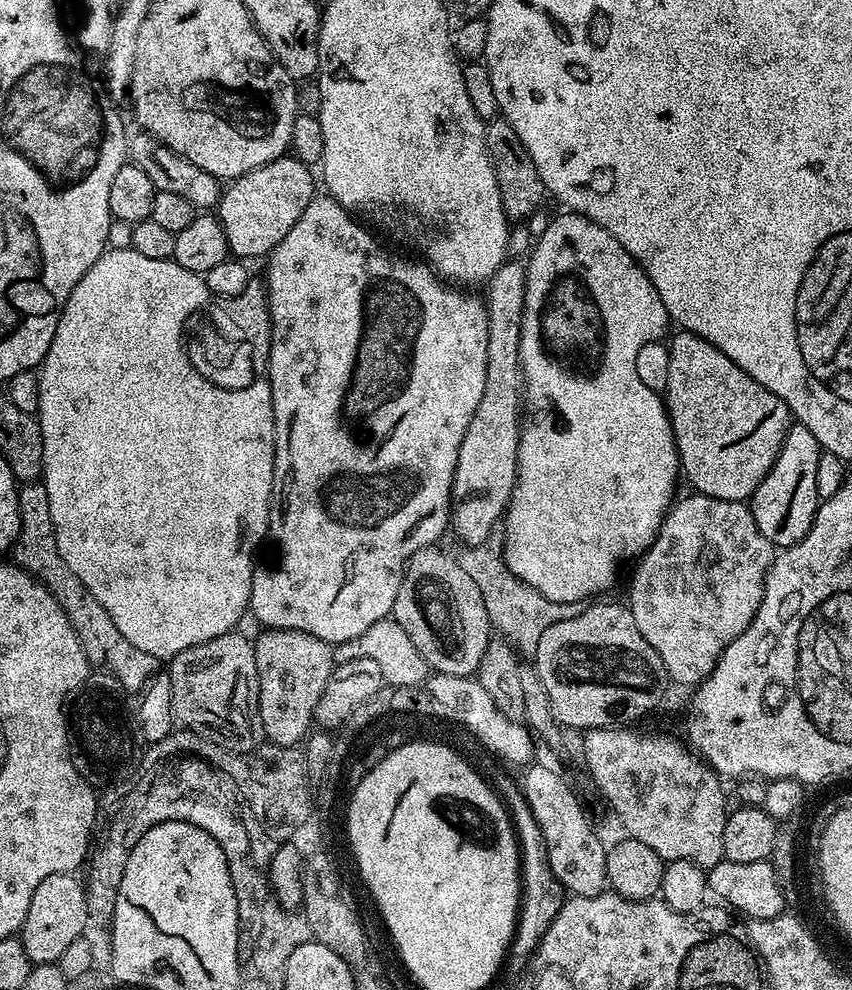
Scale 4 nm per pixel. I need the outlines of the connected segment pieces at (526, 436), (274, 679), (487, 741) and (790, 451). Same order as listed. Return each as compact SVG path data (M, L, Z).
M567 210L561 211L561 216L553 215L549 219L546 226L546 234L542 234L533 244L536 244L530 251L528 259L528 273L525 276L525 304L522 310L521 316L521 342L520 342L520 370L522 373L522 404L526 409L526 419L523 421L520 429L520 445L517 452L517 474L516 484L512 492L511 500L508 503L507 511L503 515L502 519L502 535L504 537L504 561L506 566L515 576L522 582L526 582L526 586L530 586L534 590L538 590L538 594L542 594L546 598L550 598L550 602L558 602L559 604L580 604L587 601L589 598L596 598L599 592L604 592L612 583L616 580L616 575L620 572L620 567L629 560L629 562L635 561L638 554L642 554L647 550L654 538L660 532L660 524L664 521L664 517L668 514L668 509L672 507L674 503L674 495L672 496L672 490L676 486L676 472L681 471L680 460L636 460L636 452L676 452L676 448L666 448L666 446L636 446L636 444L650 444L646 440L638 440L638 436L669 436L674 438L672 433L672 423L668 421L668 414L664 406L663 399L652 388L647 388L644 385L644 380L640 377L640 372L636 369L636 359L640 356L640 351L643 350L647 344L652 344L664 331L667 330L668 324L670 325L670 317L666 306L662 302L662 298L658 294L658 290L654 290L654 286L650 282L650 278L647 274L640 269L640 265L636 263L636 260L631 256L626 249L621 246L612 235L606 231L602 226L598 226L588 216L579 216L576 212L570 212Z
M273 628L265 629L261 633L258 638L255 637L253 648L255 664L258 666L259 714L262 718L264 734L271 743L295 747L307 737L313 727L317 702L336 667L335 649L333 645L322 642L320 638L306 634L304 631Z
M433 671L426 681L426 689L433 696L437 709L449 712L464 727L463 731L473 735L492 756L502 758L508 764L527 766L533 763L535 756L532 755L536 752L537 744L533 733L521 721L506 718L506 714L494 706L490 694L482 690L479 680L472 676Z
M793 423L784 435L774 466L768 471L766 478L762 478L762 482L756 487L756 493L750 497L752 517L758 530L762 530L764 537L777 549L783 550L802 542L814 522L817 507L821 503L817 485L821 451L818 438L814 438L814 434L806 430L806 426Z

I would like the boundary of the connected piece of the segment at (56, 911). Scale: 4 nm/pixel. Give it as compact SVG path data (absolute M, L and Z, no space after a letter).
M67 872L54 874L43 880L38 890L34 890L34 898L30 898L30 910L26 910L24 927L18 936L24 941L24 949L33 965L59 962L66 946L84 935L84 927L89 919L87 891L85 885L79 884L76 878Z

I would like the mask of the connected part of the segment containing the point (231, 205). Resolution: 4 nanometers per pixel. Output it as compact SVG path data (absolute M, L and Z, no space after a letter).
M285 154L274 158L274 162L266 162L266 166L258 166L246 174L235 177L229 188L225 187L220 193L218 201L218 215L222 226L226 230L228 251L236 258L249 258L248 256L267 257L290 234L294 222L302 218L302 210L310 206L312 197L317 195L318 180L312 177L313 169L303 164L294 154Z

